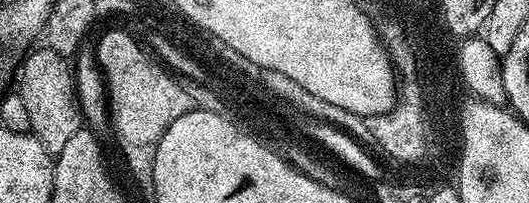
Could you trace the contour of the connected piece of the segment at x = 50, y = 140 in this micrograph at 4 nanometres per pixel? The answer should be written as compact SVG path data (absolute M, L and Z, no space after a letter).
M48 47L34 48L24 54L25 62L21 65L21 86L19 92L27 107L31 127L29 132L43 143L43 147L51 155L63 151L63 147L71 140L71 135L83 127L79 99L77 98L76 83L74 81L74 66L64 57L60 57L54 49Z

